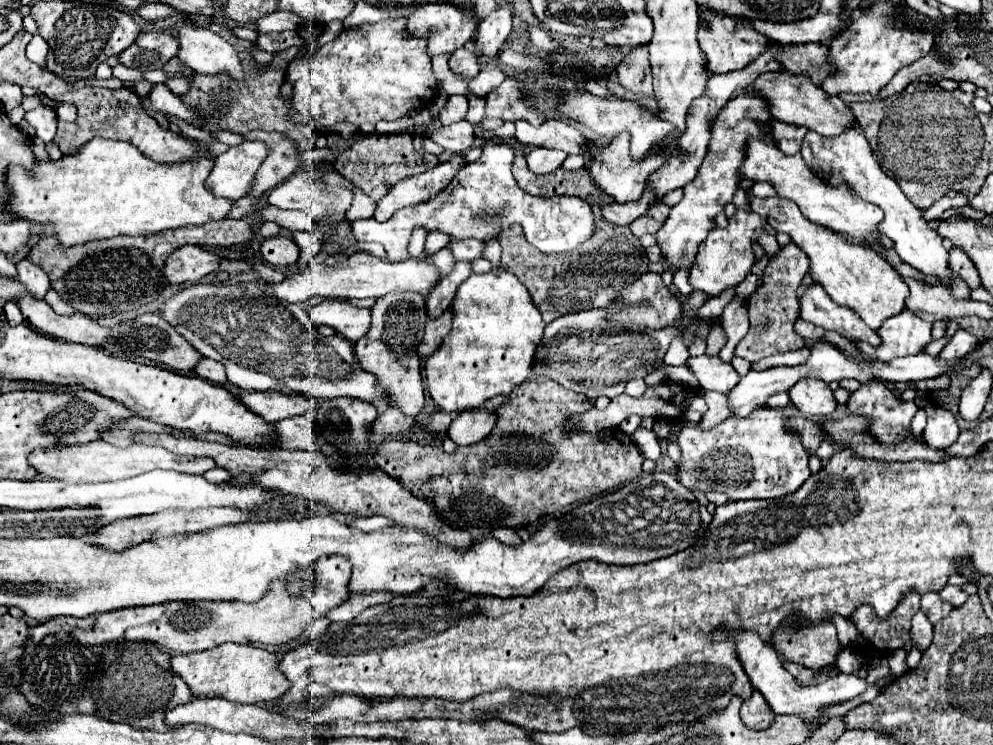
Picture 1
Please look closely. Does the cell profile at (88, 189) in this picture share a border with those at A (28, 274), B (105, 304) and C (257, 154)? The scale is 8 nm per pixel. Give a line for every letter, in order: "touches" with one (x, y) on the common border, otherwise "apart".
A: apart
B: touches (146, 234)
C: touches (209, 189)

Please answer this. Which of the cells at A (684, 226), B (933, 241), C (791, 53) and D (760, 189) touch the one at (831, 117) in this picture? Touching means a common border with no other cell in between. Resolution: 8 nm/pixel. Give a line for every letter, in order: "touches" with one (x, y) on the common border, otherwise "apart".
A: touches (765, 98)
B: touches (832, 136)
C: touches (802, 73)
D: apart

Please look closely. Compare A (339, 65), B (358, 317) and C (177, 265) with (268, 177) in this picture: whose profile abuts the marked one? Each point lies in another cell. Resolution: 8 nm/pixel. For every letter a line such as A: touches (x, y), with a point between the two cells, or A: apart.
A: apart
B: apart
C: apart

